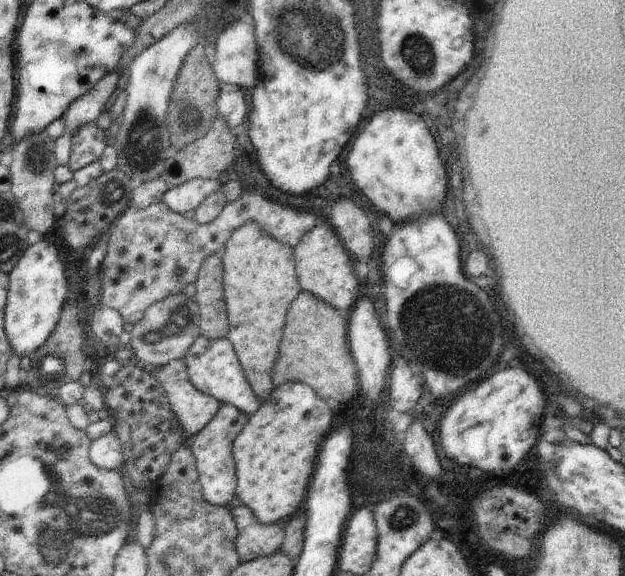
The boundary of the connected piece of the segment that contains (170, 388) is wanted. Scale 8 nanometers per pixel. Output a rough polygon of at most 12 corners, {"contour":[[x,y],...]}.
{"contour":[[185,358],[161,366],[184,432],[198,434],[222,405],[194,388]]}

